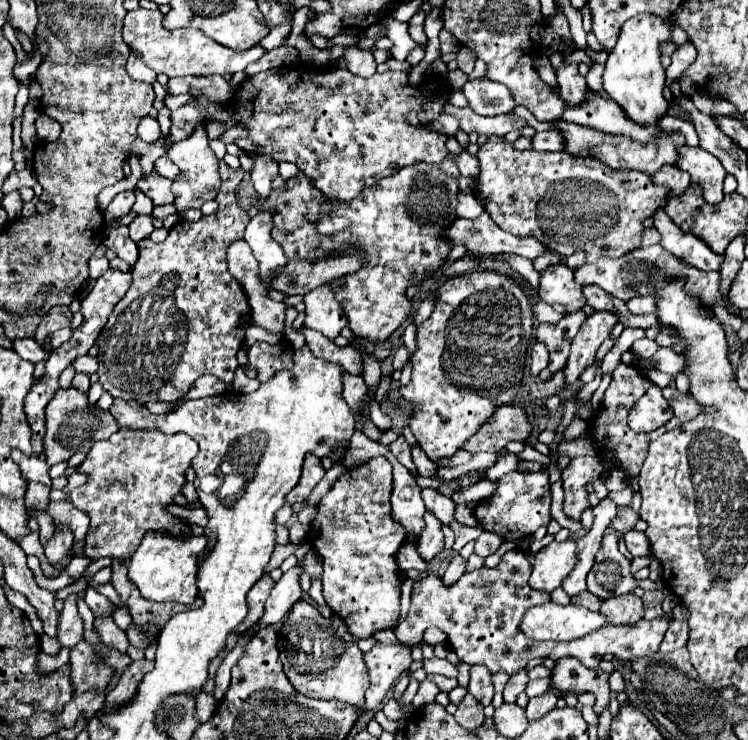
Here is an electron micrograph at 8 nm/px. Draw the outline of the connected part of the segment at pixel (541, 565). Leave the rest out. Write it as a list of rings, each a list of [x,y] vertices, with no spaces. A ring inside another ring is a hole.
[[[566,539],[562,543],[552,541],[536,553],[536,563],[530,575],[530,587],[540,591],[554,591],[562,585],[562,579],[576,567],[576,539]]]

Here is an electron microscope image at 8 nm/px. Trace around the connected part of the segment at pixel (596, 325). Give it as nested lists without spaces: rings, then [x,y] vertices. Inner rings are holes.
[[[594,311],[586,317],[584,325],[572,339],[570,357],[566,363],[566,383],[574,383],[580,373],[594,363],[594,355],[604,339],[610,337],[614,325],[618,323],[618,315],[610,311]]]

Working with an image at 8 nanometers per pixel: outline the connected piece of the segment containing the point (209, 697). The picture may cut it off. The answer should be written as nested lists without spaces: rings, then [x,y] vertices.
[[[201,691],[197,697],[197,706],[194,712],[194,717],[201,721],[200,724],[203,724],[212,717],[215,710],[216,700],[213,695],[205,691]]]

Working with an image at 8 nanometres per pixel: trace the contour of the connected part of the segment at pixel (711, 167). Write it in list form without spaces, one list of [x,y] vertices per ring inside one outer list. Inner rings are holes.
[[[682,145],[678,147],[678,161],[674,165],[680,171],[686,171],[692,177],[692,183],[704,189],[704,199],[708,203],[716,205],[722,201],[722,183],[726,177],[726,169],[722,167],[718,157],[700,147]]]

